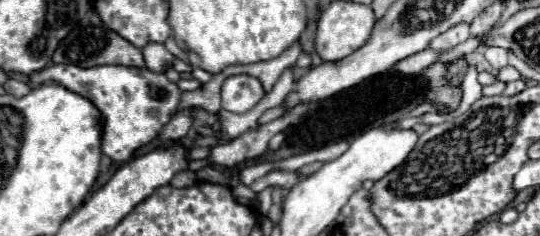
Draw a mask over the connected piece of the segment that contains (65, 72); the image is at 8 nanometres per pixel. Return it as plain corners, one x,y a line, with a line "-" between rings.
54,64
30,76
36,84
44,84
54,80
64,88
88,98
104,118
102,132
102,152
116,160
126,162
132,154
152,142
166,122
176,114
180,104
180,88
170,82
164,74
150,72
148,68
128,68
128,66
94,66
94,68
78,68
72,64

